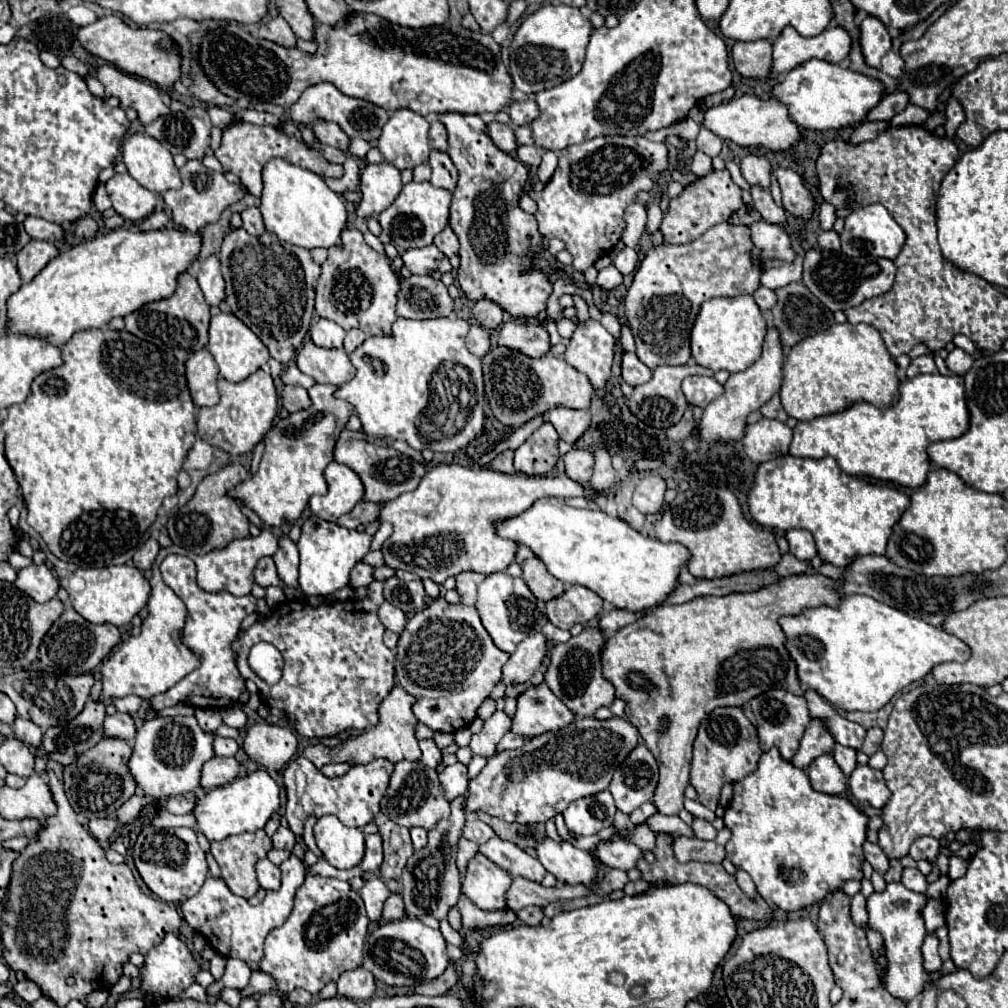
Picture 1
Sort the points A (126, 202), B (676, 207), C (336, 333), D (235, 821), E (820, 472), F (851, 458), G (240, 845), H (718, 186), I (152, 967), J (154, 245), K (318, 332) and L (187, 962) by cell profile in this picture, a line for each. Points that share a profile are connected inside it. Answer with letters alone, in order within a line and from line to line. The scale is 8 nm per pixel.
A
B H
C K
D
E
F
G
I L
J

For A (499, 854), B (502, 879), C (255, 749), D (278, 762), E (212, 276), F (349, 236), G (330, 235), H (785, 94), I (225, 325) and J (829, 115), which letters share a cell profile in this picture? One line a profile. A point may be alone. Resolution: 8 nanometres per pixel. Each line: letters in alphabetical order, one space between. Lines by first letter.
A
B
C D
E
F
G
H J
I

